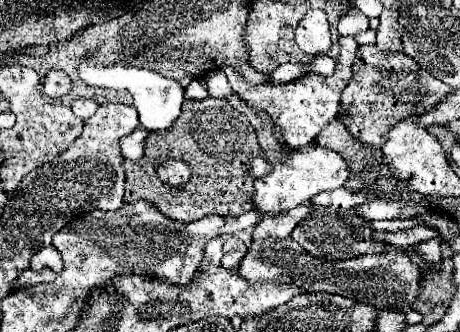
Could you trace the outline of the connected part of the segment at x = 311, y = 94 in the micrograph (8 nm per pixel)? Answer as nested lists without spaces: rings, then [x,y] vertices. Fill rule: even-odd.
[[[341,36],[341,56],[337,60],[335,72],[331,76],[321,76],[321,74],[305,74],[303,78],[285,82],[285,84],[251,84],[243,80],[229,64],[223,64],[219,70],[227,76],[231,88],[243,96],[243,100],[253,102],[259,108],[265,108],[279,124],[281,124],[282,134],[285,142],[291,148],[300,148],[315,141],[315,126],[327,126],[335,116],[339,108],[339,94],[347,86],[347,80],[351,78],[351,64],[355,60],[357,52],[357,42],[353,36]]]

